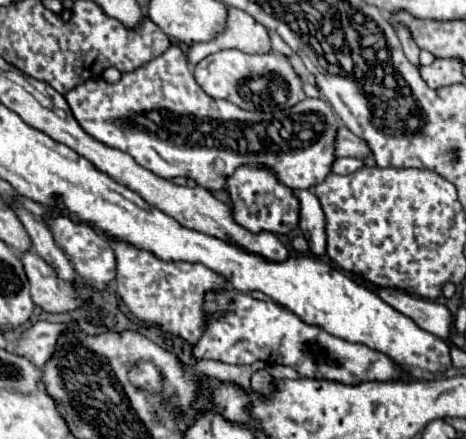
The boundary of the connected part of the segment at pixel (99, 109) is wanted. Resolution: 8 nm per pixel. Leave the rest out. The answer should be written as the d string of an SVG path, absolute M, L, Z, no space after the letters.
M170 46L170 50L166 50L156 60L150 60L132 72L124 72L114 84L108 84L102 78L84 82L82 86L66 92L66 100L78 124L92 138L104 142L106 146L128 152L142 168L166 180L184 176L208 192L226 192L226 178L230 178L238 166L248 164L270 168L278 182L292 190L312 188L328 176L334 162L334 136L338 122L334 108L328 102L322 98L306 98L290 108L290 112L284 112L284 118L280 120L266 112L246 112L232 102L210 98L198 86L198 82L194 82L194 72L190 70L184 52L178 46Z

